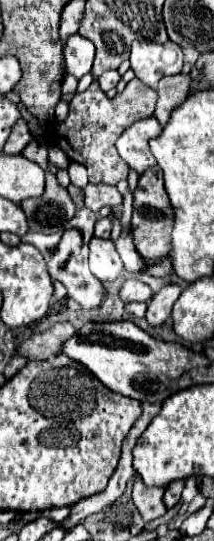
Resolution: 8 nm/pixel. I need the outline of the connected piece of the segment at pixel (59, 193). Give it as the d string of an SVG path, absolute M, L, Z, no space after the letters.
M49 169L45 171L45 177L47 177L45 193L37 199L25 199L21 203L21 209L27 215L29 229L41 233L49 233L61 227L67 219L73 219L77 211L67 189L57 183L55 175Z

